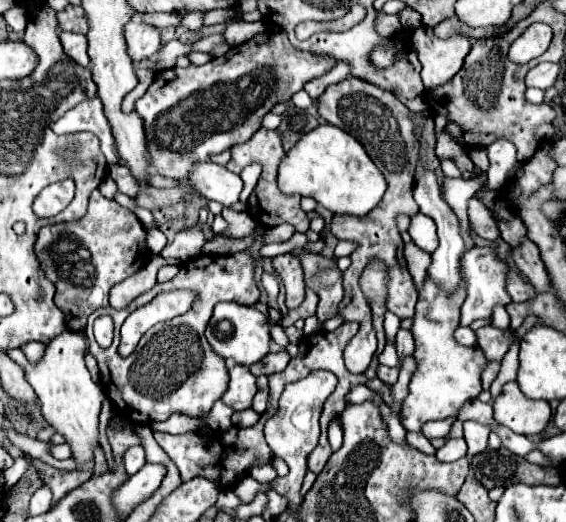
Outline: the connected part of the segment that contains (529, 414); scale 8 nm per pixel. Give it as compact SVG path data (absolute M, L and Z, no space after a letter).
M516 381L502 387L502 393L494 399L494 419L514 433L538 435L550 421L550 405L546 401L528 399Z

